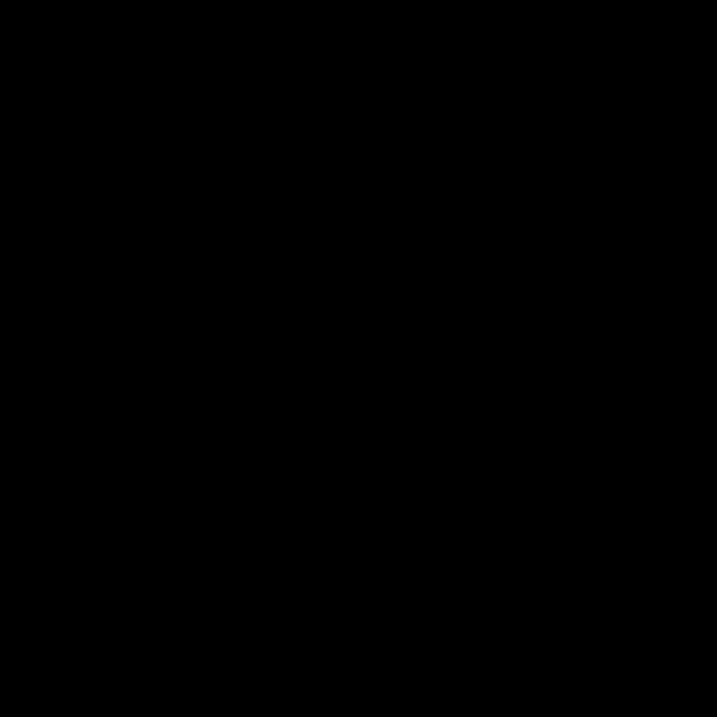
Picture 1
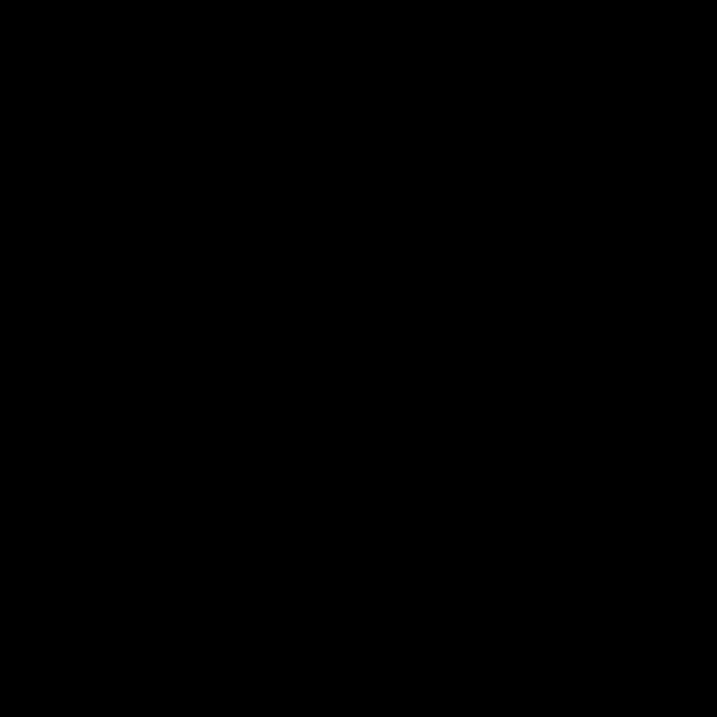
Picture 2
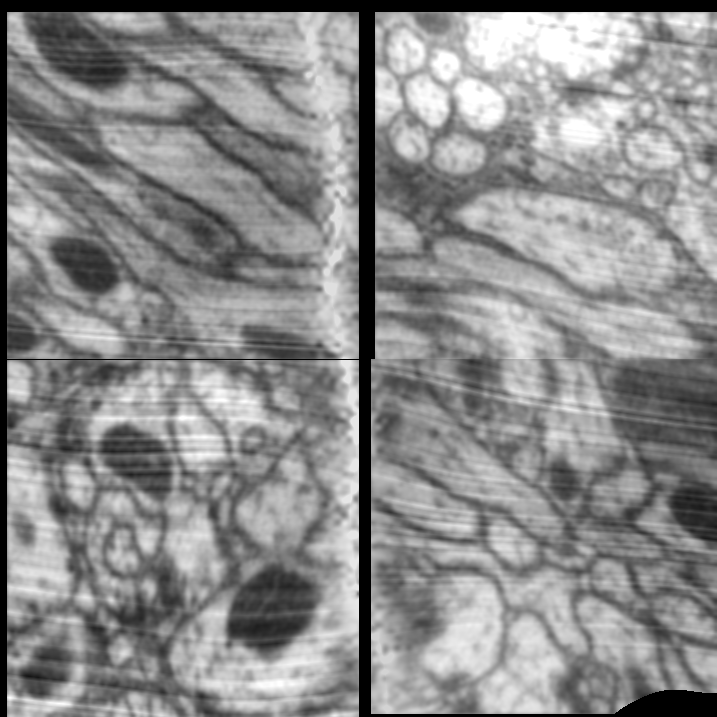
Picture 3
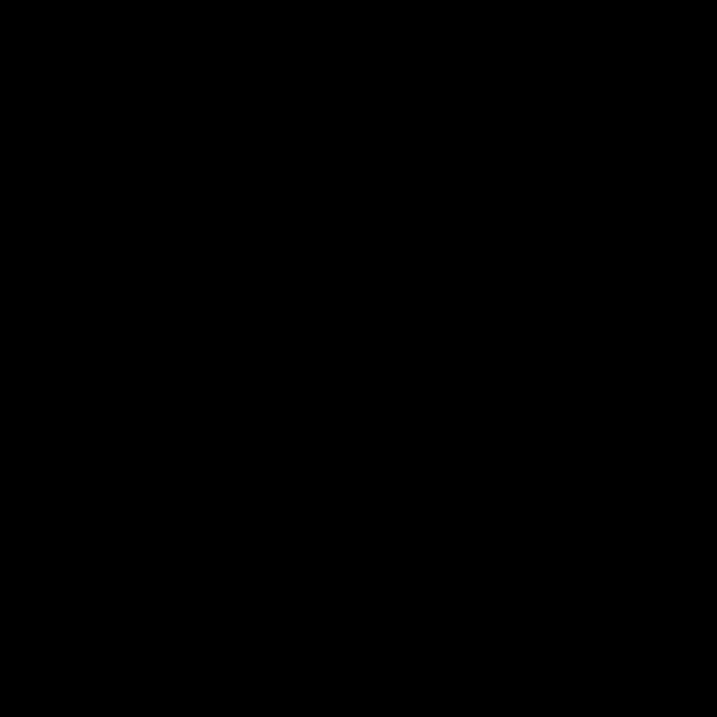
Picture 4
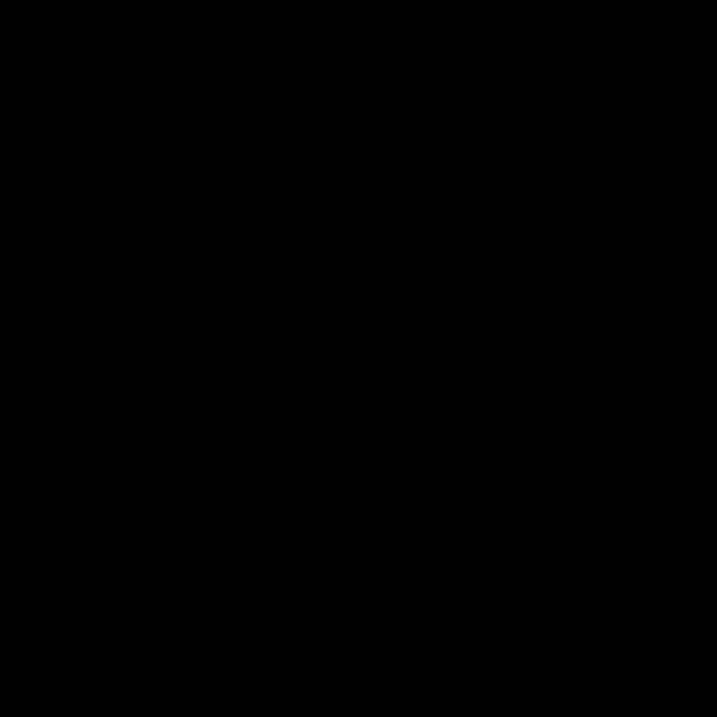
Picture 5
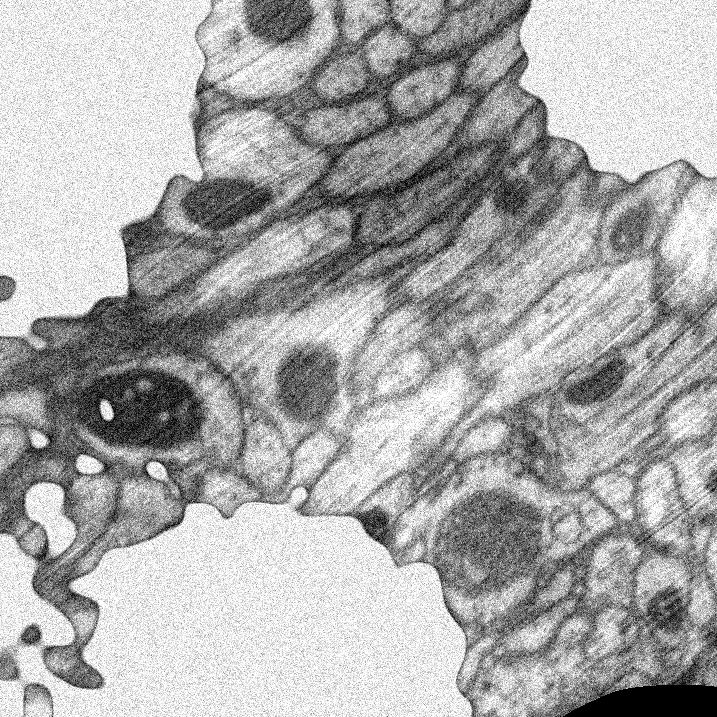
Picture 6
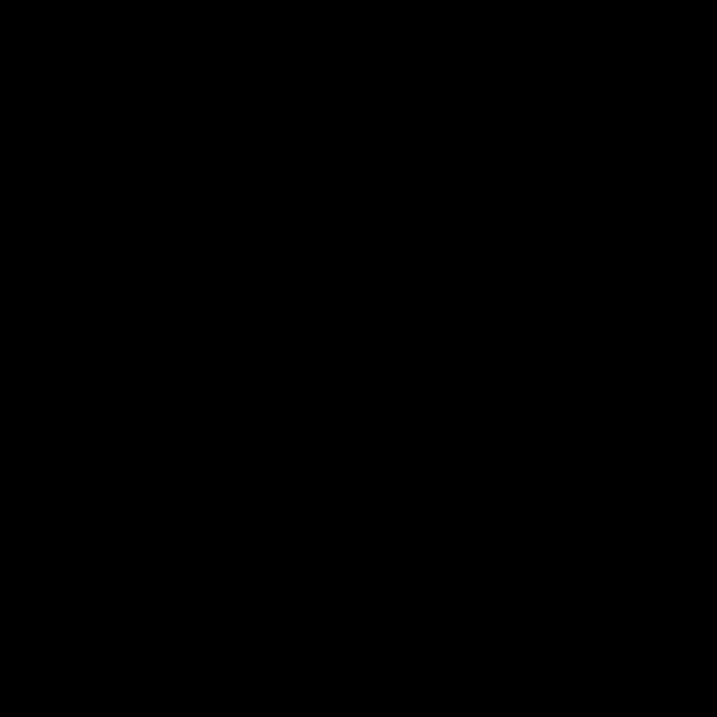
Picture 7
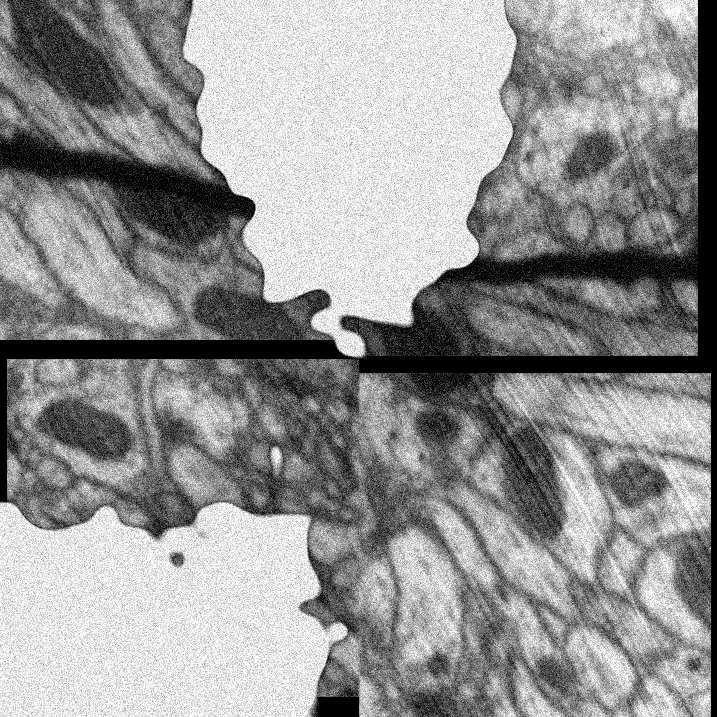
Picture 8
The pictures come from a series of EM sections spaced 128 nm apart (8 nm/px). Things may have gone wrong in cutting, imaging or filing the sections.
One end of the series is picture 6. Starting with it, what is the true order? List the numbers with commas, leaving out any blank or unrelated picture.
6, 8, 3

